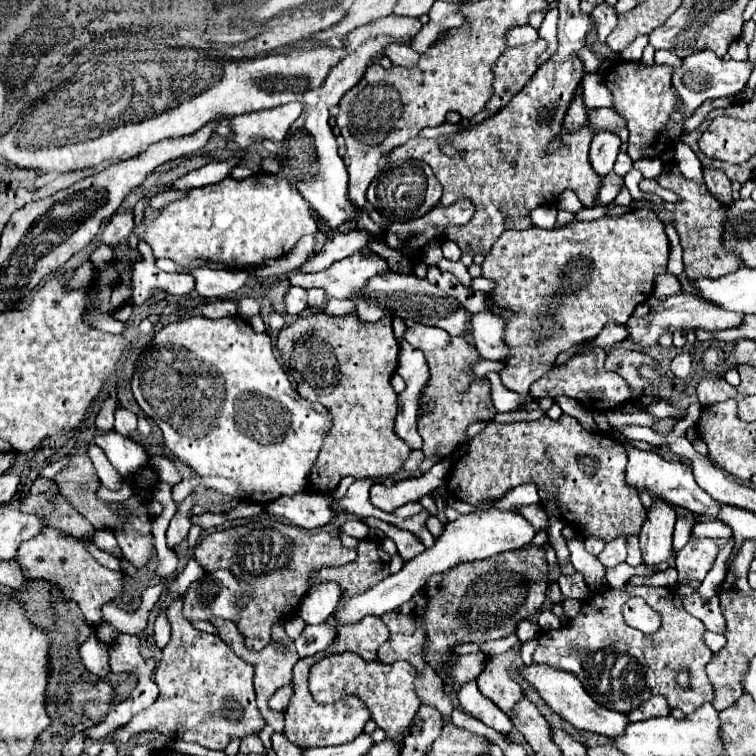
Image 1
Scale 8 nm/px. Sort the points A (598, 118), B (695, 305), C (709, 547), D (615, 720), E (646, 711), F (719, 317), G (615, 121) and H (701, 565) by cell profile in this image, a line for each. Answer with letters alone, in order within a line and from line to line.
A G
B F
C H
D
E

